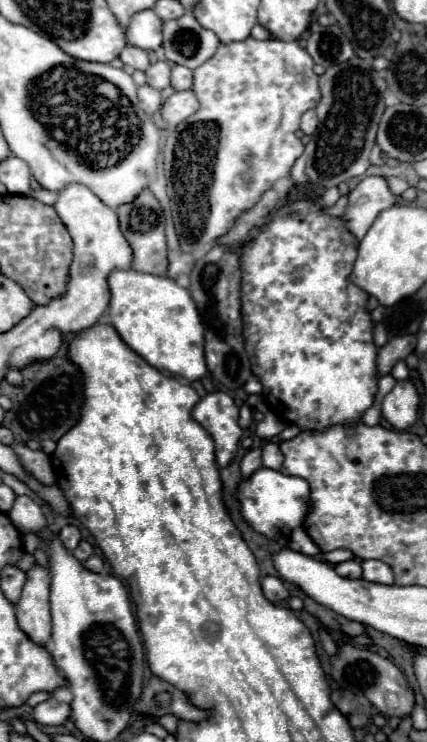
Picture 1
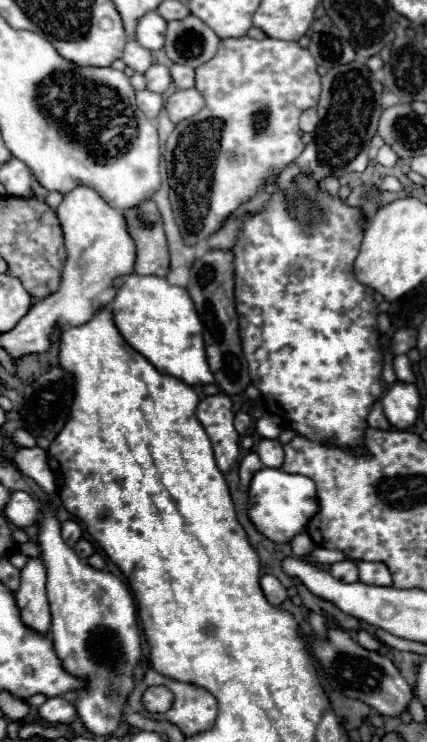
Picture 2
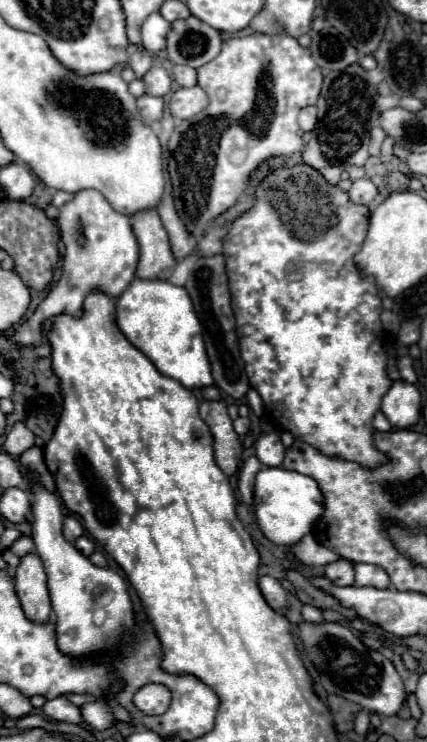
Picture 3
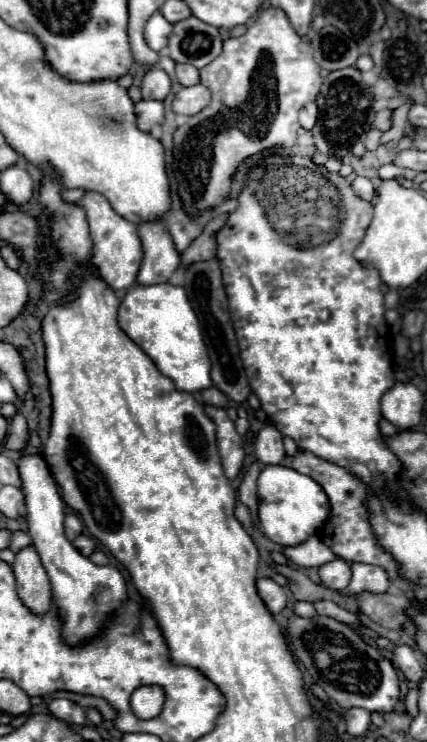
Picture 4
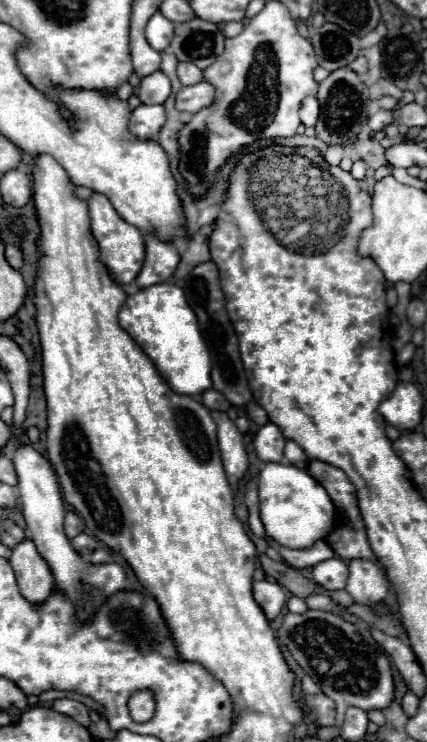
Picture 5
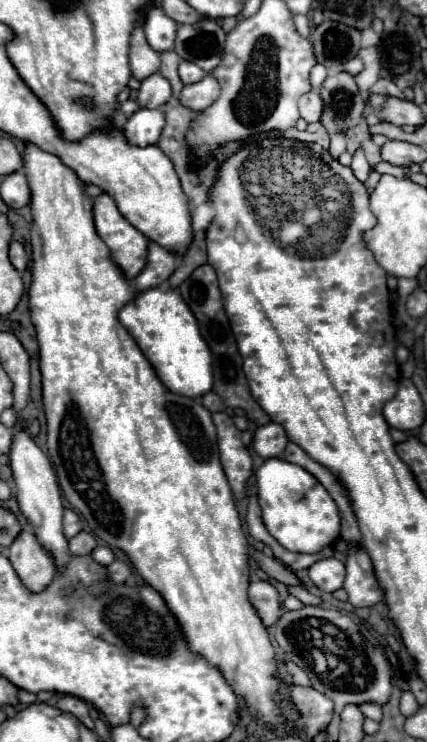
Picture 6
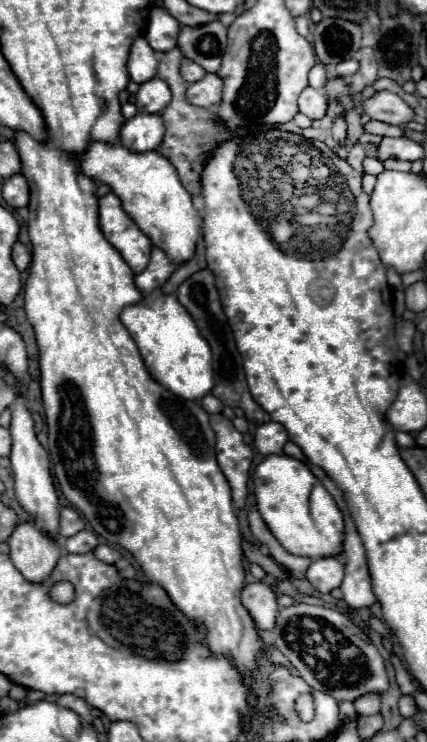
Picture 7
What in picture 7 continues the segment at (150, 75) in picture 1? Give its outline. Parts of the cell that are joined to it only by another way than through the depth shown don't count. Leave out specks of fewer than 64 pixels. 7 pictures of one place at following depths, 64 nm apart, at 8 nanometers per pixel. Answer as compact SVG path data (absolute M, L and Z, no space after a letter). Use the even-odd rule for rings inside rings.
M152 78L140 84L136 94L136 108L142 114L158 114L170 104L170 88L160 78Z

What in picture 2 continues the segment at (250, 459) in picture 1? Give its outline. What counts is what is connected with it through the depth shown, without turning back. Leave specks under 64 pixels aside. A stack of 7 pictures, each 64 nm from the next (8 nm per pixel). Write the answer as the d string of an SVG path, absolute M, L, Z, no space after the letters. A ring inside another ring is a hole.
M250 452L248 456L244 456L244 460L240 462L240 484L242 484L242 488L248 488L250 486L252 476L260 468L262 468L262 464L260 464L260 458L256 456L256 452Z

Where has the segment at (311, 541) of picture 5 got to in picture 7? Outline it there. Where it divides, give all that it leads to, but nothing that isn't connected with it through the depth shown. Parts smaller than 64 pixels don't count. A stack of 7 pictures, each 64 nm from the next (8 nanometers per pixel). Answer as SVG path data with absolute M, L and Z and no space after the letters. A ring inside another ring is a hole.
M286 454L266 456L252 474L256 506L270 532L280 544L296 554L316 558L328 558L342 552L344 542L344 516L336 506L332 494L312 474L306 462Z

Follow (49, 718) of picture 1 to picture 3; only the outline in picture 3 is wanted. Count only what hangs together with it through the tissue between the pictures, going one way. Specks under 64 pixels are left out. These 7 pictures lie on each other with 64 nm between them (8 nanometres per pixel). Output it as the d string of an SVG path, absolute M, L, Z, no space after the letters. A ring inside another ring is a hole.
M58 696L58 698L52 698L44 704L42 708L52 720L58 720L58 722L72 722L72 724L80 724L82 722L82 714L80 714L80 708L74 706L68 698L64 696Z

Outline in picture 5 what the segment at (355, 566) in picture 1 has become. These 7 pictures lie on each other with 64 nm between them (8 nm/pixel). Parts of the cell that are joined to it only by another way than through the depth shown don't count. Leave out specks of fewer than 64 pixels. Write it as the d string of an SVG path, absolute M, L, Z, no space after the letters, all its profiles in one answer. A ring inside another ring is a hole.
M330 558L312 568L312 578L326 590L342 590L348 580L348 566L342 558Z

